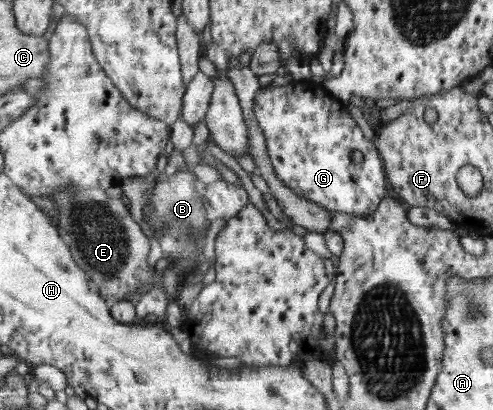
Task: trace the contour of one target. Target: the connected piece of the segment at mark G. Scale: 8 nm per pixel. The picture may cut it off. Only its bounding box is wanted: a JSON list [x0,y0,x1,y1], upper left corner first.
[254,78,385,216]

